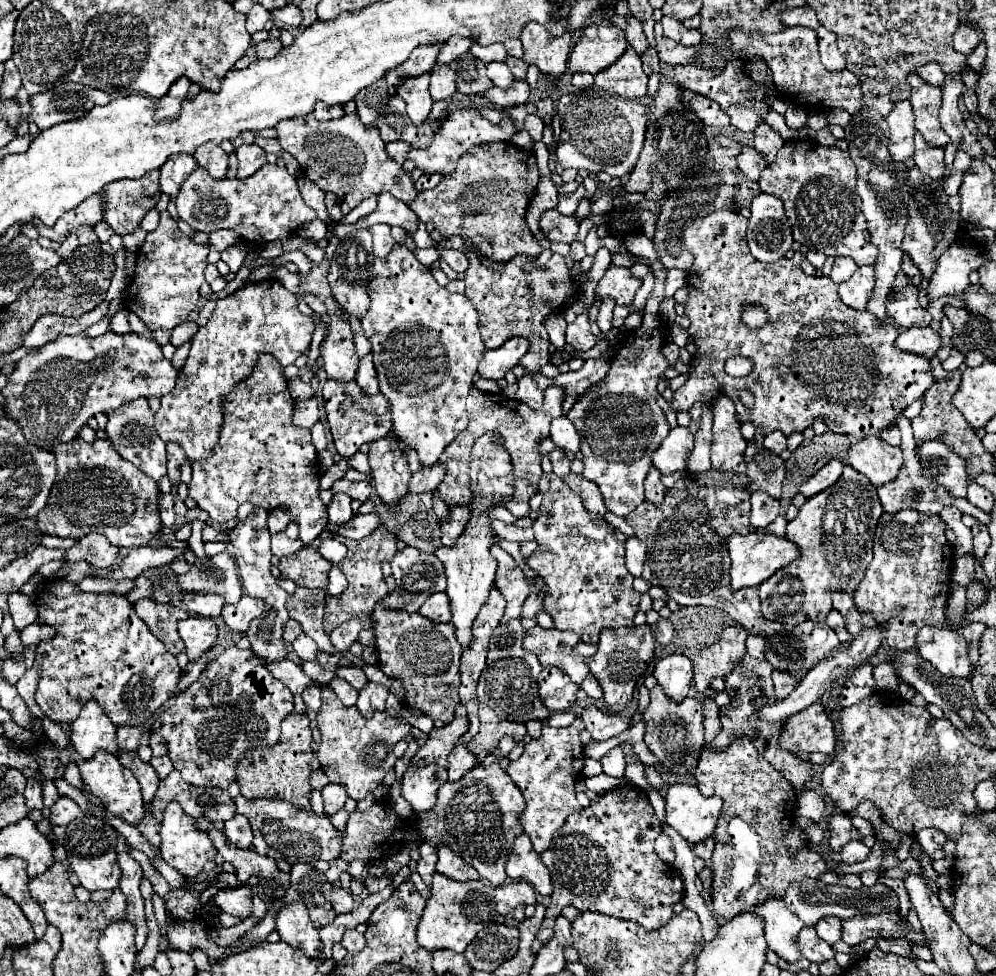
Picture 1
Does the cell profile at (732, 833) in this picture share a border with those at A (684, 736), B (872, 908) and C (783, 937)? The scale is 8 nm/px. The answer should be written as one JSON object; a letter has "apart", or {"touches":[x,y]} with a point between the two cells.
{"A":{"touches":[699,757]},"B":{"touches":[798,880]},"C":{"touches":[766,900]}}

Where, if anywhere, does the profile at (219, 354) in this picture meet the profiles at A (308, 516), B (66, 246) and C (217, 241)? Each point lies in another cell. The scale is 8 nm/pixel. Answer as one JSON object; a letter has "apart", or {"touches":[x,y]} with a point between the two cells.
{"A":{"touches":[229,393]},"B":"apart","C":"apart"}

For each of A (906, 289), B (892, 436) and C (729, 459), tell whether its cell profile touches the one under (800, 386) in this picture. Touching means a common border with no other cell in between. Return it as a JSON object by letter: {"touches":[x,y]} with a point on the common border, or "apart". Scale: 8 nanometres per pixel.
{"A":{"touches":[894,324]},"B":{"touches":[886,426]},"C":{"touches":[732,401]}}

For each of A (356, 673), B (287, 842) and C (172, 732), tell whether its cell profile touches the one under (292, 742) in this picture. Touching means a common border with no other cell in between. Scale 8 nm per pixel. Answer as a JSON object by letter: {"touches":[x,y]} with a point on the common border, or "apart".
{"A":"apart","B":{"touches":[276,798]},"C":{"touches":[261,747]}}

